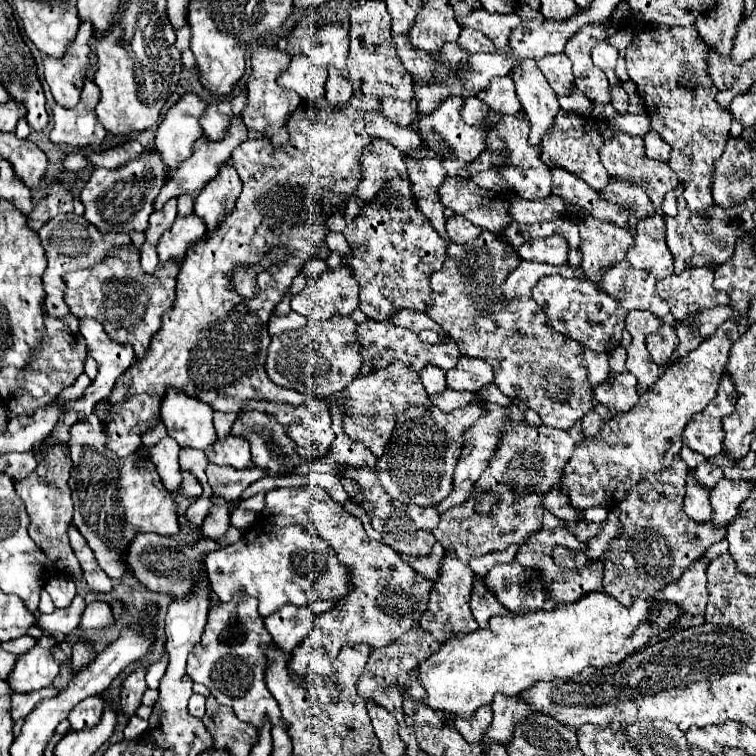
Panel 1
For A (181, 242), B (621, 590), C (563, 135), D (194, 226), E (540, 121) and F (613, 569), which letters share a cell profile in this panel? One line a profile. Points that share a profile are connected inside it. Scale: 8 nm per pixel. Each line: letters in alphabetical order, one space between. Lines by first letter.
A D
B F
C
E

